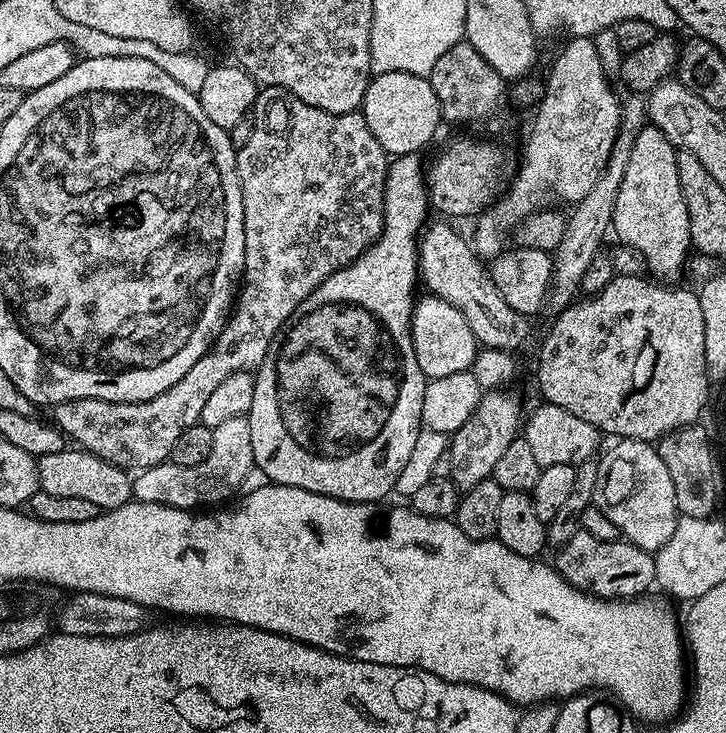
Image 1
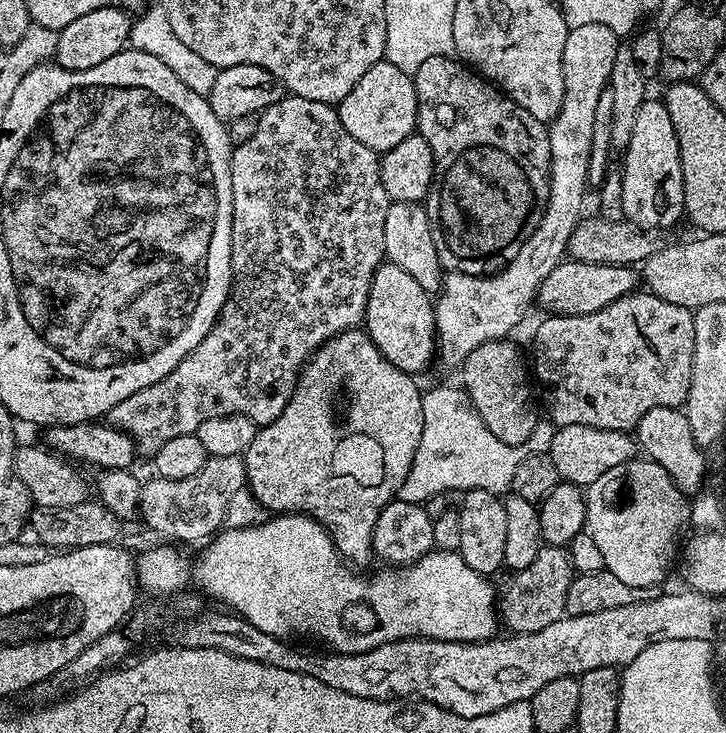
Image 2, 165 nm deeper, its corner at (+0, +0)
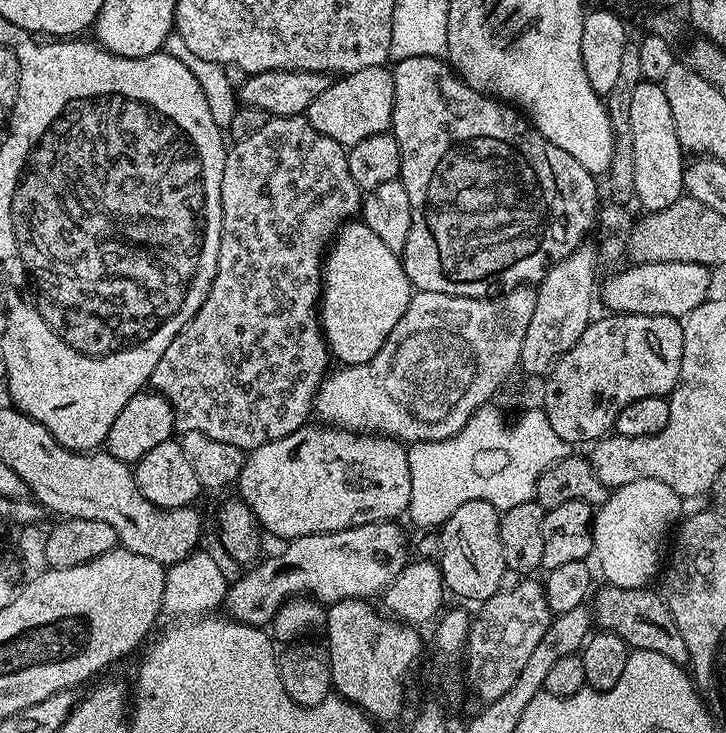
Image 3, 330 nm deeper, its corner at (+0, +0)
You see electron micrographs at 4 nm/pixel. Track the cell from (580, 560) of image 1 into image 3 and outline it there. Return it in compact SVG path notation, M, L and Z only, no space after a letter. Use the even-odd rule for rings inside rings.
M613 584L597 587L590 600L590 609L595 623L603 631L618 634L632 650L650 650L670 658L670 662L684 666L688 662L686 642L682 642L682 633L674 626L674 618L668 609L663 595L659 591L651 592L651 587L619 588Z

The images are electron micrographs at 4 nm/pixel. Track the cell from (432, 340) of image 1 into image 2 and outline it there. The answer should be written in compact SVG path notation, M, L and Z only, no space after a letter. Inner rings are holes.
M385 262L374 274L364 320L368 336L378 346L378 350L394 367L401 368L404 372L417 374L437 355L433 297L422 286L418 286L406 270L399 269L394 264Z

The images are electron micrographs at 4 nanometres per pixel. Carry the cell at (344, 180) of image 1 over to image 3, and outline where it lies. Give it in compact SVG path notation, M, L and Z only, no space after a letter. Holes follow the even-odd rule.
M307 115L273 116L268 119L266 126L262 126L262 130L256 131L251 138L235 141L227 149L222 170L222 238L218 250L216 277L212 279L208 296L202 302L198 314L194 314L194 318L186 322L174 342L166 346L162 358L158 358L158 366L154 366L150 381L151 387L170 402L174 410L177 433L201 432L210 438L218 438L218 442L230 442L239 448L251 450L262 446L268 440L286 438L309 423L308 415L313 415L316 391L320 389L320 383L330 371L328 341L324 338L322 320L317 308L322 296L322 257L333 243L336 233L361 211L361 203L362 189L350 176L345 145L334 142L334 138L326 138L326 134L320 134L310 124Z

